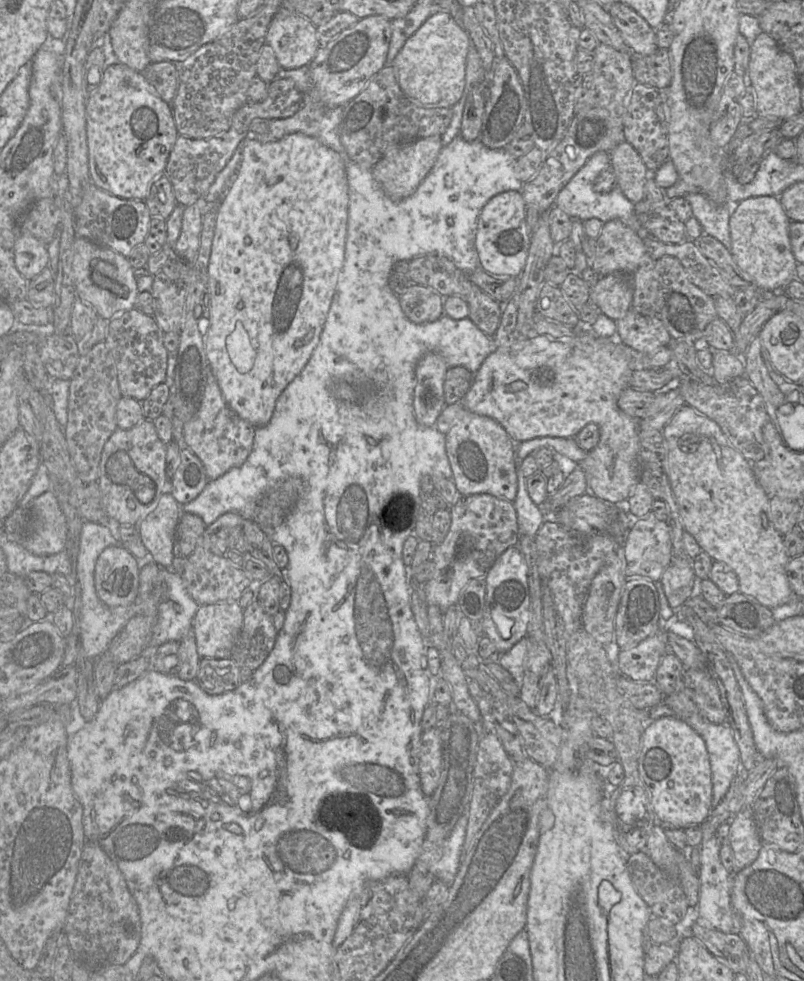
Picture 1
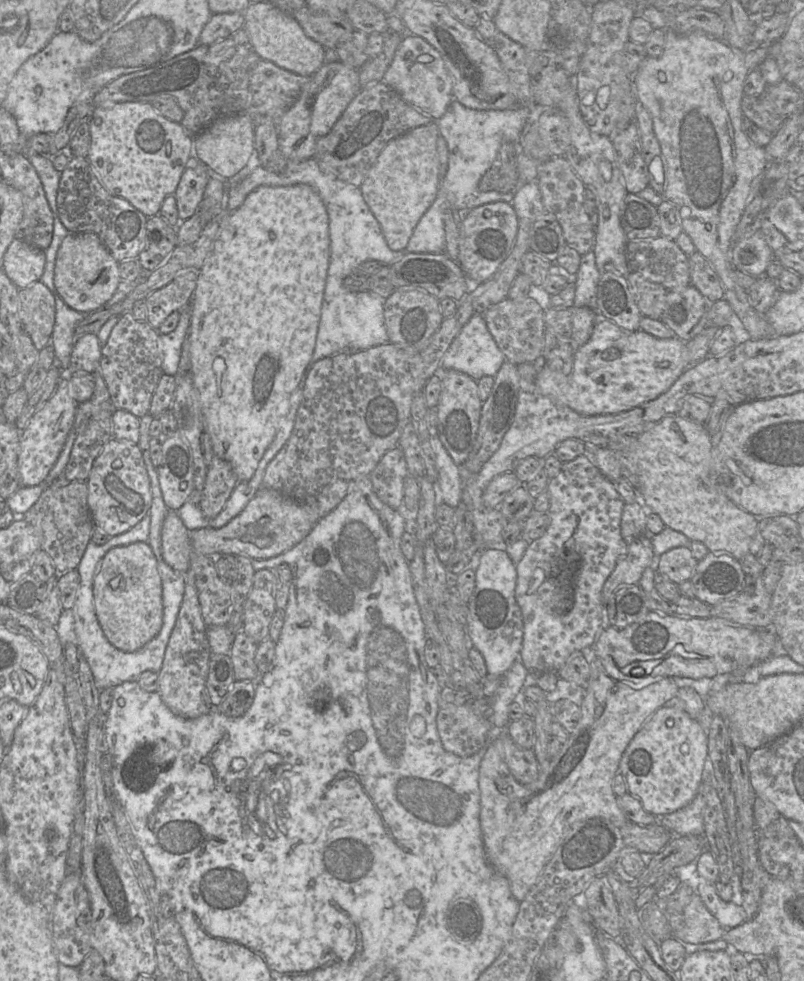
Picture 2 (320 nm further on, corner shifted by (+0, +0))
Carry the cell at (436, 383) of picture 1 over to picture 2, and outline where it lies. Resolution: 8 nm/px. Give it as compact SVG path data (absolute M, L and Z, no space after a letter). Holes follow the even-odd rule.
M397 446L380 459L369 478L377 497L384 504L397 510L403 503L403 485L407 475L404 453Z

